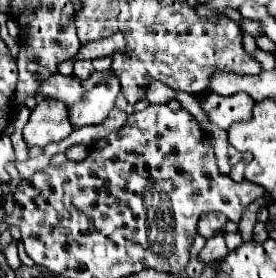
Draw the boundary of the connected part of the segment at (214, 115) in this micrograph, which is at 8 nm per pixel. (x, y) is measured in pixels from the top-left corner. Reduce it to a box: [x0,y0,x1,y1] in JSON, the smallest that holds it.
[198,92,256,130]

